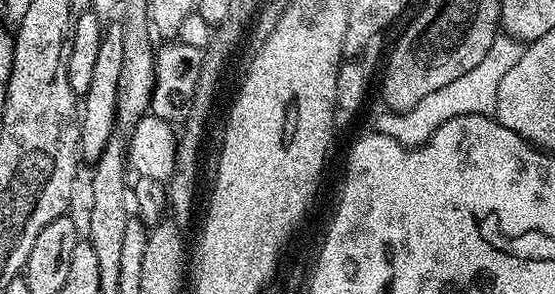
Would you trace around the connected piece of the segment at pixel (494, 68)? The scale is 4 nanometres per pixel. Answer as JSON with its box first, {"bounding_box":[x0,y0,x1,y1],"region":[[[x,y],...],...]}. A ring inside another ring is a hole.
{"bounding_box":[379,36,525,147],"region":[[[498,36],[494,44],[490,44],[490,52],[482,56],[482,61],[475,68],[470,68],[458,80],[450,80],[438,92],[432,92],[414,104],[414,108],[403,112],[384,112],[380,118],[379,133],[398,140],[406,147],[422,146],[440,126],[446,124],[451,118],[470,116],[471,114],[491,115],[496,108],[498,100],[498,84],[502,84],[505,70],[514,68],[518,60],[522,60],[525,43],[517,38]]]}

